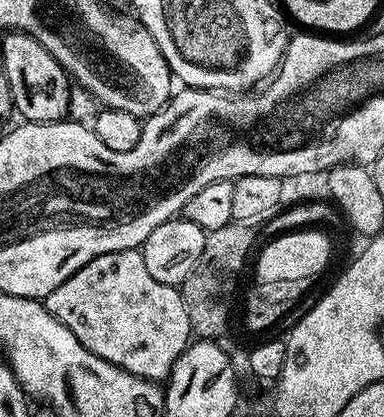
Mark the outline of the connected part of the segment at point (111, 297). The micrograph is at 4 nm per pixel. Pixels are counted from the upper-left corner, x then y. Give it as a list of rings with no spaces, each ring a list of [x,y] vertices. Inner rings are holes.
[[[139,248],[117,250],[113,254],[101,254],[93,258],[73,278],[61,282],[57,290],[45,297],[49,314],[69,328],[97,358],[113,366],[123,368],[129,374],[156,382],[166,381],[171,375],[177,358],[189,347],[193,340],[189,314],[185,314],[182,291],[174,284],[162,284],[149,274],[145,258]]]

